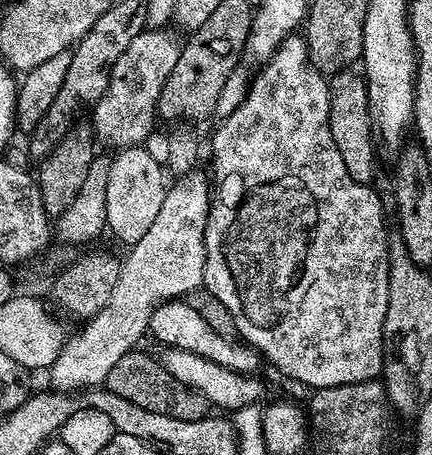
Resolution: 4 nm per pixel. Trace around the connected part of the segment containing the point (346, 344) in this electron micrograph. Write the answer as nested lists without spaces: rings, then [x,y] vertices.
[[[288,35],[281,42],[280,46],[274,51],[271,59],[263,62],[255,70],[251,78],[248,94],[242,99],[240,106],[234,112],[227,114],[223,118],[224,122],[216,129],[216,134],[212,137],[212,169],[210,168],[212,206],[208,212],[208,222],[206,223],[206,263],[204,264],[204,283],[203,288],[209,289],[218,299],[225,304],[230,311],[235,332],[247,344],[251,345],[256,351],[263,355],[263,358],[273,365],[280,373],[285,373],[288,377],[293,377],[296,381],[301,381],[304,385],[312,385],[313,390],[334,387],[335,385],[349,385],[359,381],[375,381],[384,371],[384,320],[386,319],[386,303],[388,302],[388,239],[390,230],[384,226],[384,205],[380,202],[380,197],[375,193],[372,185],[363,185],[354,179],[350,179],[350,171],[346,171],[346,163],[342,163],[342,155],[338,155],[338,147],[334,145],[334,135],[330,135],[330,95],[328,94],[329,78],[321,73],[315,65],[308,59],[308,42],[303,36]]]

